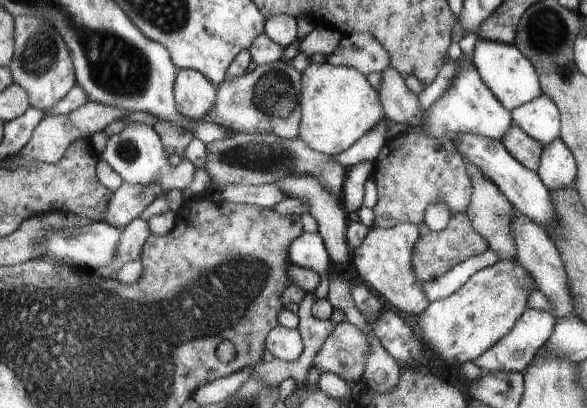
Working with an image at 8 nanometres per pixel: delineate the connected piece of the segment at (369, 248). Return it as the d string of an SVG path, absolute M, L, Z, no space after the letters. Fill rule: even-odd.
M402 223L388 229L372 227L352 256L361 278L384 303L412 316L420 316L430 302L424 292L424 281L414 272L413 251L418 238L421 238L421 230L417 224Z

